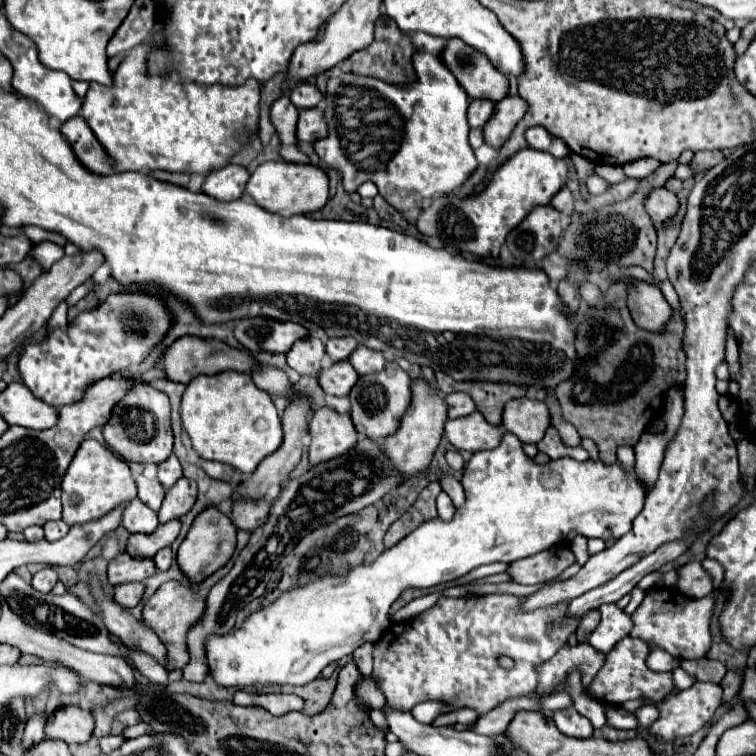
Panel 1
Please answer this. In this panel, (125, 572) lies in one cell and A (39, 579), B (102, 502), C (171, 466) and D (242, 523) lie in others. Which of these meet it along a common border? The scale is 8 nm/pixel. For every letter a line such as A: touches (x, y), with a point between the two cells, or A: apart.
A: apart
B: apart
C: apart
D: apart

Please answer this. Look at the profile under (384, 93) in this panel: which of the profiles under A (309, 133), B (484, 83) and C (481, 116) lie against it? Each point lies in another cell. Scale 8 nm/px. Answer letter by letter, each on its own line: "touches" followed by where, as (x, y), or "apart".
A: touches (326, 123)
B: touches (454, 77)
C: touches (466, 114)

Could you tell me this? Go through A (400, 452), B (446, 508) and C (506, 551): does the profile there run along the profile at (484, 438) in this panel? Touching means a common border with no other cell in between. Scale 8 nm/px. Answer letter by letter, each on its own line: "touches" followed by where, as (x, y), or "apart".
A: touches (443, 427)
B: apart
C: touches (493, 447)

